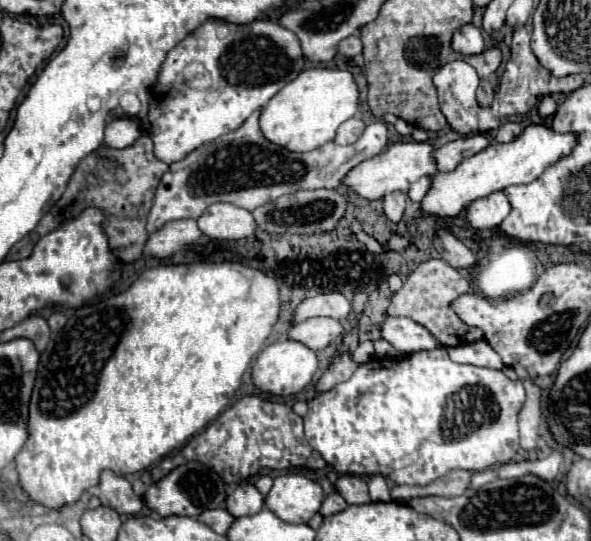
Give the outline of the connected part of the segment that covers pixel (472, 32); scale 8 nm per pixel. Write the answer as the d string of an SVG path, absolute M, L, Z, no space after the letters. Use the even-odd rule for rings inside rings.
M466 24L460 30L456 30L456 34L452 38L452 48L460 54L474 56L474 54L482 54L486 50L486 42L482 38L482 32L476 26Z

